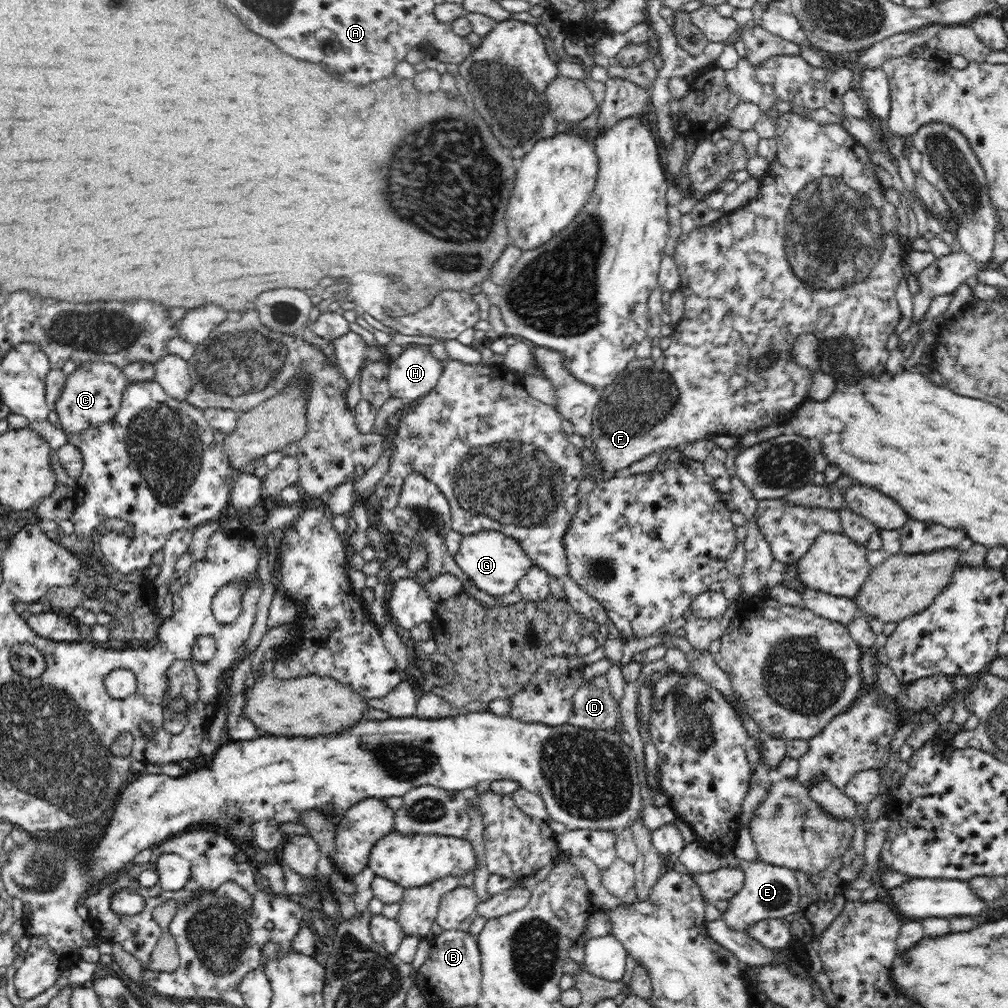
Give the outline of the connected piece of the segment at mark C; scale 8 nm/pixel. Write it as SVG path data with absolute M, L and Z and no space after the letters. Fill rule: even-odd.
M88 361L76 365L75 370L64 377L66 382L58 400L54 402L54 412L60 422L59 430L67 438L111 422L120 411L123 393L130 384L119 366L104 361Z

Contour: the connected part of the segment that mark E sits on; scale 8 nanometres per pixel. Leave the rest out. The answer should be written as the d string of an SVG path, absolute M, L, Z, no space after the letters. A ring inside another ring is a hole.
M761 862L740 864L744 873L743 888L730 900L730 907L721 918L735 930L748 930L750 924L764 919L785 918L796 914L801 909L801 893L797 882L797 874L788 868Z

